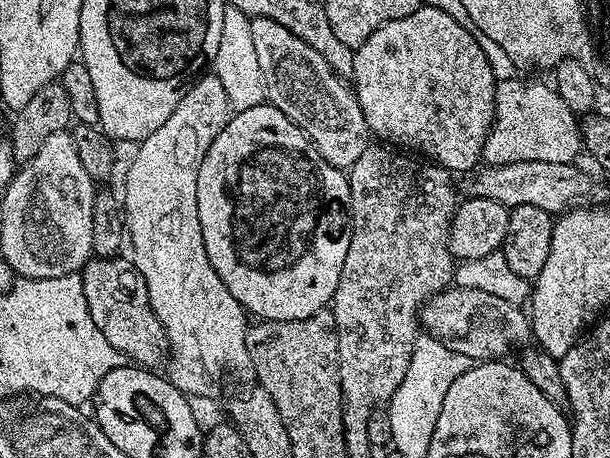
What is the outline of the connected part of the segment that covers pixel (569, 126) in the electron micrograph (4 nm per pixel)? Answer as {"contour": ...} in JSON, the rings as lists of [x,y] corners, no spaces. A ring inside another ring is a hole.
{"contour":[[[500,78],[495,84],[495,119],[483,146],[482,162],[487,165],[516,163],[517,161],[553,161],[575,163],[584,150],[583,136],[579,134],[580,120],[562,100],[550,82],[526,83],[523,79]]]}

